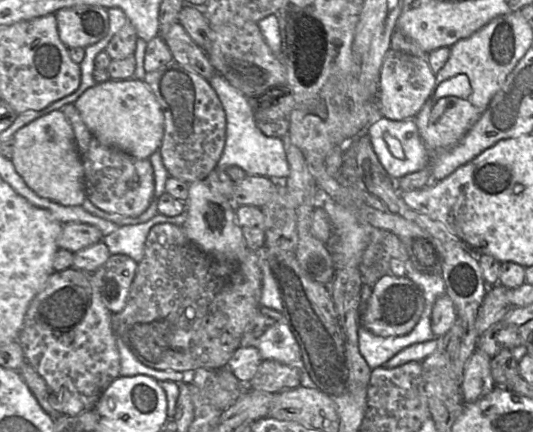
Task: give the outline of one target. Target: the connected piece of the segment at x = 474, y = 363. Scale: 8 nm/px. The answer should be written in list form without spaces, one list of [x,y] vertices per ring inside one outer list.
[[[479,349],[468,359],[460,385],[464,404],[480,400],[495,387],[490,362],[491,357]]]

